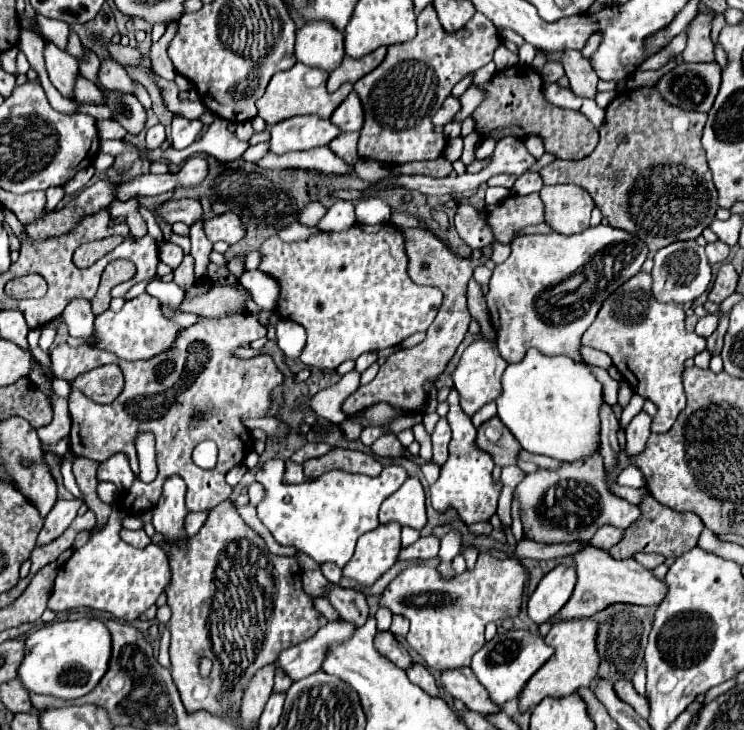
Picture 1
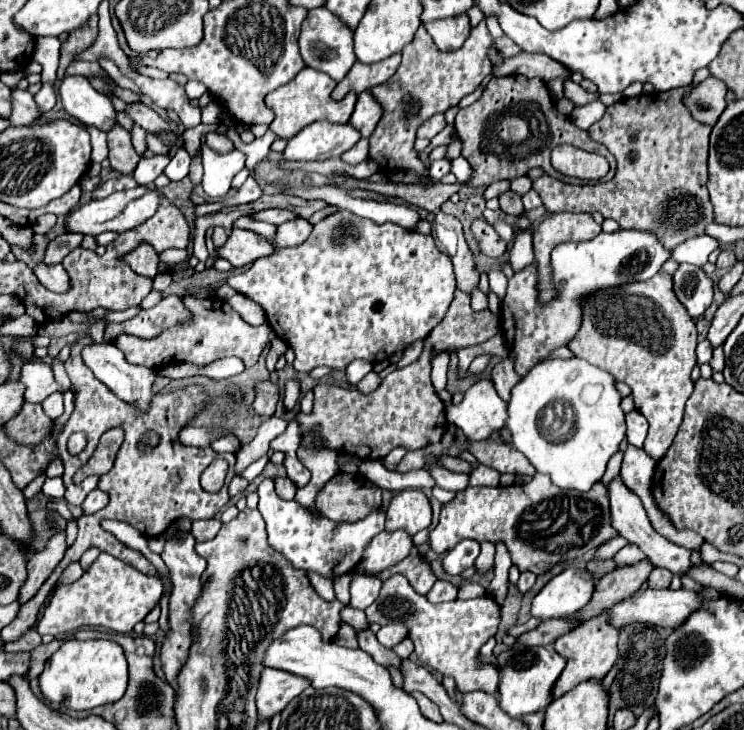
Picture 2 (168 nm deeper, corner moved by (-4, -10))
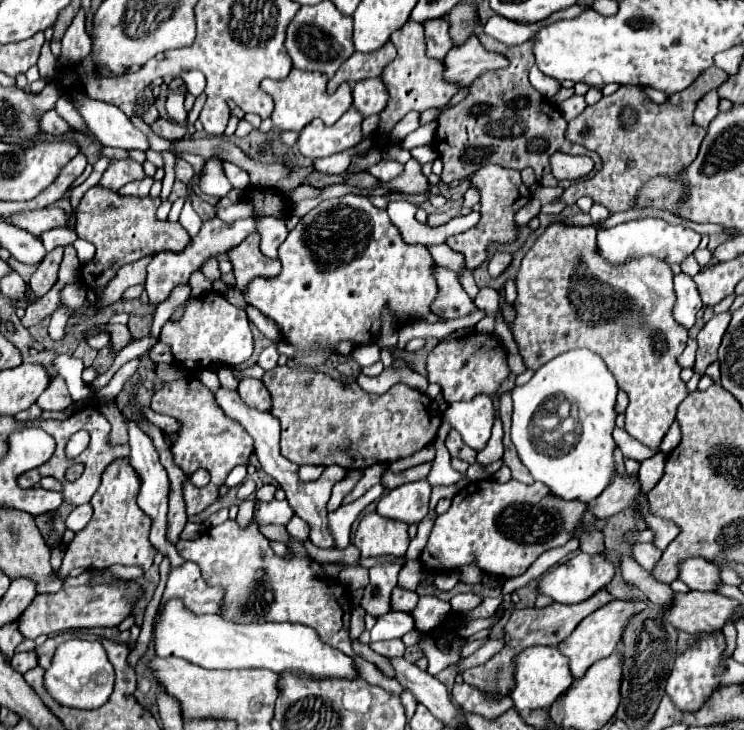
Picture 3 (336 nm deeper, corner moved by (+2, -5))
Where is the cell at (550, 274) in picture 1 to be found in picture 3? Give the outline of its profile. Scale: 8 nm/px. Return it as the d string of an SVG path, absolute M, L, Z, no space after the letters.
M645 217L645 219L635 219L635 221L627 221L621 225L615 225L611 229L599 229L599 253L613 261L613 265L619 263L627 263L635 257L643 257L643 255L653 255L669 265L673 263L681 263L685 257L689 257L697 245L701 241L701 235L685 225L671 225L659 217Z

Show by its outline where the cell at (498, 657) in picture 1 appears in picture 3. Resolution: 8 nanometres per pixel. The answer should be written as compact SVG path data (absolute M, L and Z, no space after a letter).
M529 647L515 659L515 689L511 699L517 711L547 709L555 699L569 689L573 675L569 671L569 659L559 653L557 647Z

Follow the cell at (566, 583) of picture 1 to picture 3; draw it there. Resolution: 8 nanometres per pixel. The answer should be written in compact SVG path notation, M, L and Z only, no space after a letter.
M577 553L573 559L565 561L563 565L555 567L551 573L547 573L539 585L539 593L553 597L557 603L581 603L589 597L593 597L597 591L605 589L607 583L615 575L615 565L609 561L605 553L589 555L589 553Z

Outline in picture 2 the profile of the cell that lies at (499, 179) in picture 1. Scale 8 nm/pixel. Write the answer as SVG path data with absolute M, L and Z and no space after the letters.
M507 190L499 196L501 202L501 210L507 214L523 214L523 204L521 204L521 196L515 194L513 190Z

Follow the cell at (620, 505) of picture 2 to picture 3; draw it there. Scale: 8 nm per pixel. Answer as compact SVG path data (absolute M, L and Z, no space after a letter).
M687 559L679 565L679 579L695 591L717 591L721 585L719 569L701 559Z

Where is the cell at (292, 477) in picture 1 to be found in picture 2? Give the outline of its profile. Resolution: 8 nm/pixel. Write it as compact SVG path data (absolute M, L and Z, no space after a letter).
M277 478L275 480L275 490L283 500L293 500L297 494L297 484L291 478Z

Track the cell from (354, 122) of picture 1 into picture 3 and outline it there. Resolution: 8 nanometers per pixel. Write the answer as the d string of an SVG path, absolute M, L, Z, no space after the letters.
M381 77L377 79L363 79L353 85L353 105L359 109L363 117L381 113L387 105L389 93Z

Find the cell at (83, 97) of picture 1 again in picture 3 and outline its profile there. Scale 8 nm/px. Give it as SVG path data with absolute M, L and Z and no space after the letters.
M125 159L125 161L111 161L109 169L103 173L99 185L111 191L119 191L123 185L131 183L131 181L139 181L145 177L145 171L139 163L135 163L133 159Z

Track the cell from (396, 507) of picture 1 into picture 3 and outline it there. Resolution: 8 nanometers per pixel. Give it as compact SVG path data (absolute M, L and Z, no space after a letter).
M425 479L399 485L379 499L377 513L405 523L419 523L429 513L429 495L431 485Z

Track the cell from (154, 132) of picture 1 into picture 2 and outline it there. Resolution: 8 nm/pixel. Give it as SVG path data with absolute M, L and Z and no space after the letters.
M155 154L153 158L141 158L133 172L133 178L137 180L137 184L149 186L165 170L165 166L169 164L169 158L171 158L169 154Z

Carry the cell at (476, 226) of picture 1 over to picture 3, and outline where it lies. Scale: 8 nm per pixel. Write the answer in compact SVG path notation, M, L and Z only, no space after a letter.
M493 253L491 259L489 259L489 263L487 263L489 275L491 275L493 279L499 277L499 275L511 265L511 261L513 261L513 255L509 255L509 253Z

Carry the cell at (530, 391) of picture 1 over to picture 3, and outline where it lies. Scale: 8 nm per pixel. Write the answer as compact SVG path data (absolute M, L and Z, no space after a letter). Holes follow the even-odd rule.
M573 349L573 351L557 355L555 359L545 363L541 369L537 369L529 383L513 389L513 427L511 427L513 445L517 447L519 459L529 469L531 477L547 485L551 495L563 501L589 503L595 497L599 497L603 489L611 483L615 473L615 459L613 459L615 441L611 437L611 431L615 427L615 411L613 411L615 397L617 397L617 385L607 365L603 365L603 359L599 355L587 349ZM555 395L563 395L567 401L579 407L583 433L569 453L559 457L549 457L545 453L539 453L533 447L529 425L539 405L545 399Z

